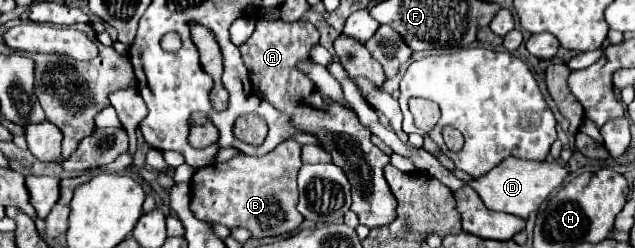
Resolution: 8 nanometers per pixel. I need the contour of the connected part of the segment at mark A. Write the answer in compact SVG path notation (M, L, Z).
M274 20L256 24L252 36L238 48L258 96L278 108L278 112L290 116L290 120L294 120L304 134L314 136L318 144L332 156L332 162L346 172L352 186L350 210L360 218L360 224L368 228L390 224L396 218L396 198L392 196L382 172L390 158L370 142L372 132L360 124L354 110L328 98L308 78L308 74L298 68L298 62L312 60L310 50L318 44L318 40L318 30L308 22L300 20L286 24L282 20Z

